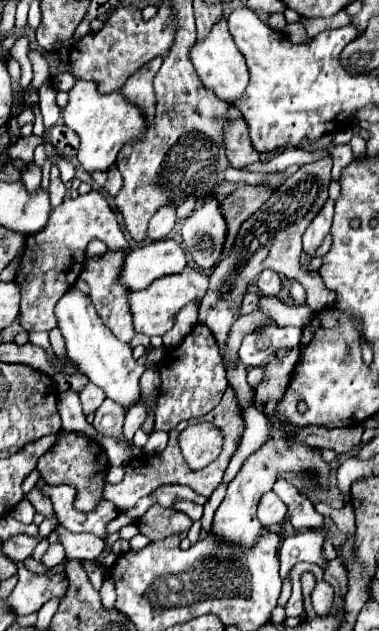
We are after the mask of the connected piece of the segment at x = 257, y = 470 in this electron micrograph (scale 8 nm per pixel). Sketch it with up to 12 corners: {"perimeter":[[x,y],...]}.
{"perimeter":[[279,430],[229,482],[209,534],[251,550],[263,526],[259,498],[283,472],[329,466]]}

